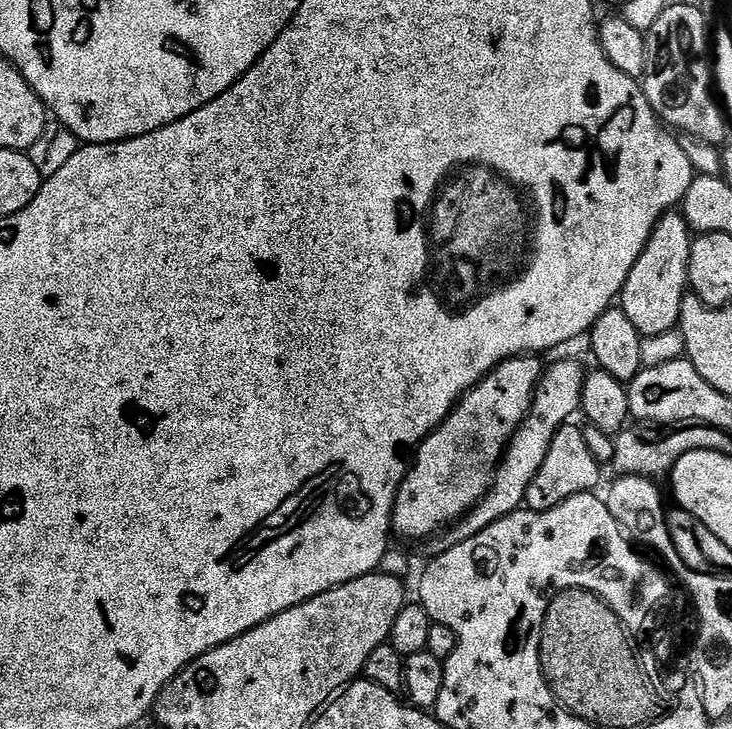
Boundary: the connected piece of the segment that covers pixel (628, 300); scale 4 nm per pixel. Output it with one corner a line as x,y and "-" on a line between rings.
676,210
667,212
654,226
644,253
634,262
634,270
630,270
630,278
620,291
618,307
634,322
641,336
666,334
679,325
682,302
690,288
688,267
693,239
686,218

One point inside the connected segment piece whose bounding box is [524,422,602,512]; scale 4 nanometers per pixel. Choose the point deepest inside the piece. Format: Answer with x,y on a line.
569,469

